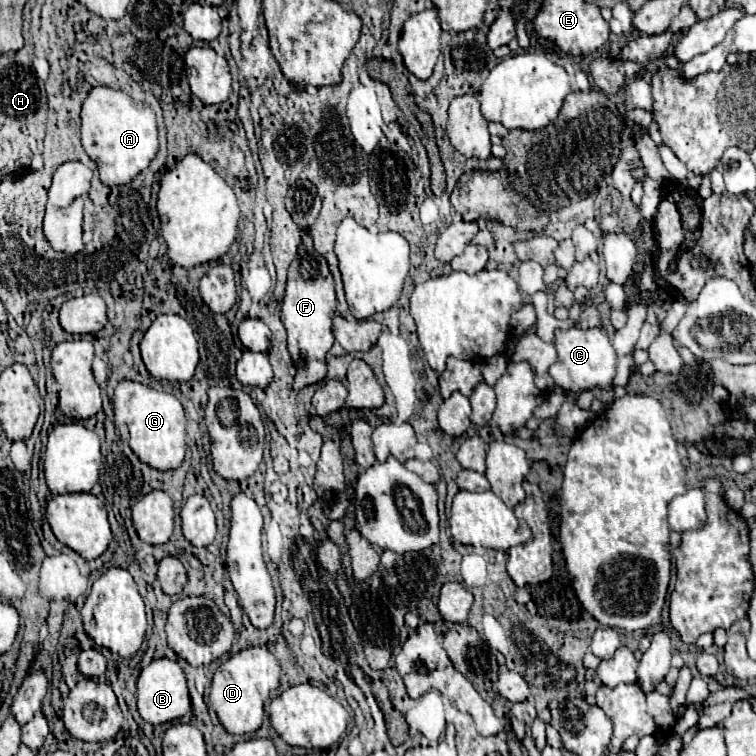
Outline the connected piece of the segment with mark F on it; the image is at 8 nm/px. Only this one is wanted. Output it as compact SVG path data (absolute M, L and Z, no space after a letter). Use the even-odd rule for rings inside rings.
M298 256L290 264L286 294L282 300L282 324L288 332L288 350L296 366L294 388L304 388L308 384L326 378L326 354L334 344L332 318L336 312L336 292L334 278L328 270L324 256Z

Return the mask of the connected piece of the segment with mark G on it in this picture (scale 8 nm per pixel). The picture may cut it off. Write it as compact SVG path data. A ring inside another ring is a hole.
M120 382L114 390L114 424L120 432L126 432L128 436L128 446L132 452L148 466L156 470L174 470L182 464L184 454L186 454L186 418L184 418L184 408L178 398L166 392L152 390L148 386L142 386L138 382Z

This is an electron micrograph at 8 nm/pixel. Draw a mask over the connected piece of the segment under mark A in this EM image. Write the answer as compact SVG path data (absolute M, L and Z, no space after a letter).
M98 86L82 104L82 146L90 160L96 162L104 186L128 184L150 166L158 152L156 116L148 106L134 102L128 94Z

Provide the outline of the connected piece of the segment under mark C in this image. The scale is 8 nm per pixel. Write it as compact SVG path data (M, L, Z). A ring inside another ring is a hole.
M572 326L568 330L558 330L554 344L558 350L558 362L550 368L550 376L554 378L556 386L570 394L580 394L594 388L612 388L612 380L616 376L616 352L608 340L608 334L602 328L582 330L578 326Z

